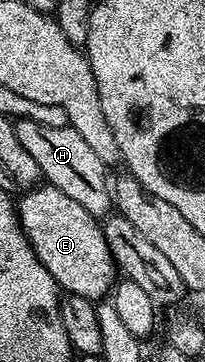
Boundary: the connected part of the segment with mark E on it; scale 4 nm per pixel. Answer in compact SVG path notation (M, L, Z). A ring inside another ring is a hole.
M39 184L23 194L26 195L16 202L18 225L55 284L66 294L91 300L105 299L116 281L116 265L105 242L103 223L85 211L83 205L76 204L71 197L49 184Z

